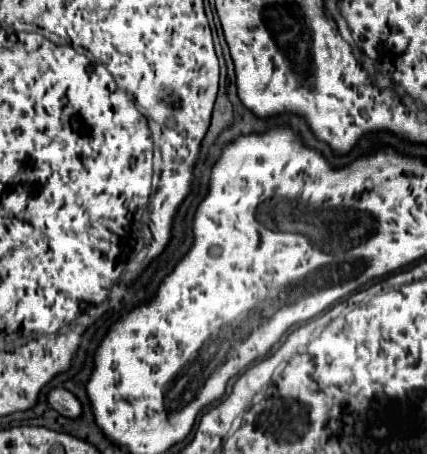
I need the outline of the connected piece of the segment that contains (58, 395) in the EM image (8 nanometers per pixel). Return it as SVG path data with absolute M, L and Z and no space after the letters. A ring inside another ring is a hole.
M54 388L48 394L48 402L54 410L58 410L66 418L80 418L82 416L82 404L78 402L78 398L72 392L68 392L64 388Z

